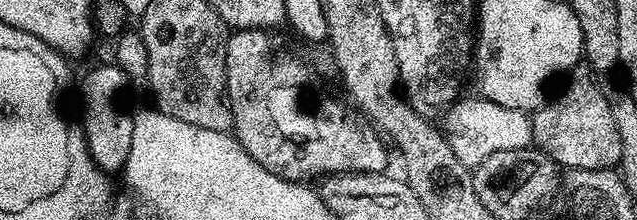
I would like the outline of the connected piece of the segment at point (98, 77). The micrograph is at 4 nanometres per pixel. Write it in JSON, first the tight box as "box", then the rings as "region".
{"box":[79,65,133,173],"region":[[[115,65],[93,67],[81,79],[81,103],[85,106],[85,116],[79,119],[85,133],[91,157],[106,173],[120,172],[131,153],[133,136],[133,115],[121,112],[121,90],[127,86],[123,69]]]}

